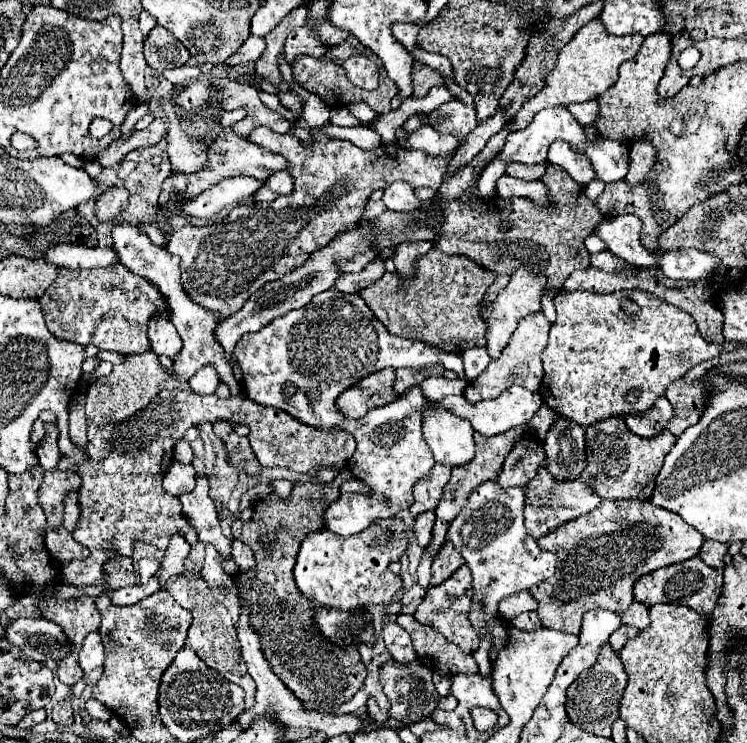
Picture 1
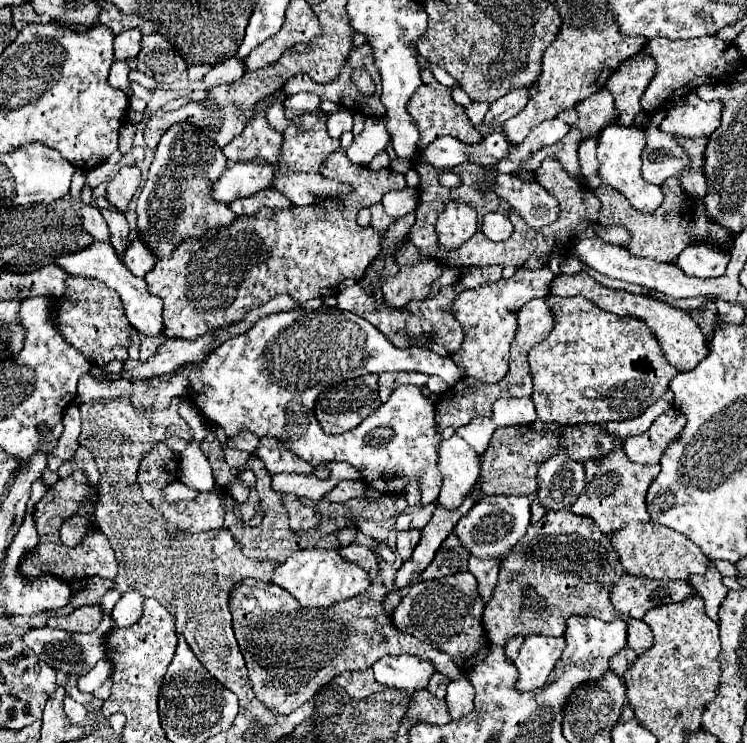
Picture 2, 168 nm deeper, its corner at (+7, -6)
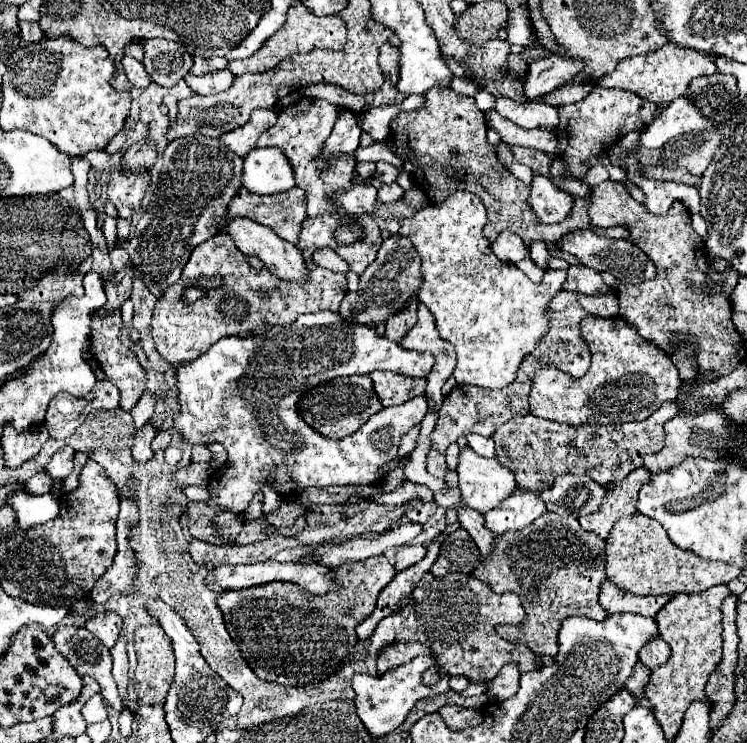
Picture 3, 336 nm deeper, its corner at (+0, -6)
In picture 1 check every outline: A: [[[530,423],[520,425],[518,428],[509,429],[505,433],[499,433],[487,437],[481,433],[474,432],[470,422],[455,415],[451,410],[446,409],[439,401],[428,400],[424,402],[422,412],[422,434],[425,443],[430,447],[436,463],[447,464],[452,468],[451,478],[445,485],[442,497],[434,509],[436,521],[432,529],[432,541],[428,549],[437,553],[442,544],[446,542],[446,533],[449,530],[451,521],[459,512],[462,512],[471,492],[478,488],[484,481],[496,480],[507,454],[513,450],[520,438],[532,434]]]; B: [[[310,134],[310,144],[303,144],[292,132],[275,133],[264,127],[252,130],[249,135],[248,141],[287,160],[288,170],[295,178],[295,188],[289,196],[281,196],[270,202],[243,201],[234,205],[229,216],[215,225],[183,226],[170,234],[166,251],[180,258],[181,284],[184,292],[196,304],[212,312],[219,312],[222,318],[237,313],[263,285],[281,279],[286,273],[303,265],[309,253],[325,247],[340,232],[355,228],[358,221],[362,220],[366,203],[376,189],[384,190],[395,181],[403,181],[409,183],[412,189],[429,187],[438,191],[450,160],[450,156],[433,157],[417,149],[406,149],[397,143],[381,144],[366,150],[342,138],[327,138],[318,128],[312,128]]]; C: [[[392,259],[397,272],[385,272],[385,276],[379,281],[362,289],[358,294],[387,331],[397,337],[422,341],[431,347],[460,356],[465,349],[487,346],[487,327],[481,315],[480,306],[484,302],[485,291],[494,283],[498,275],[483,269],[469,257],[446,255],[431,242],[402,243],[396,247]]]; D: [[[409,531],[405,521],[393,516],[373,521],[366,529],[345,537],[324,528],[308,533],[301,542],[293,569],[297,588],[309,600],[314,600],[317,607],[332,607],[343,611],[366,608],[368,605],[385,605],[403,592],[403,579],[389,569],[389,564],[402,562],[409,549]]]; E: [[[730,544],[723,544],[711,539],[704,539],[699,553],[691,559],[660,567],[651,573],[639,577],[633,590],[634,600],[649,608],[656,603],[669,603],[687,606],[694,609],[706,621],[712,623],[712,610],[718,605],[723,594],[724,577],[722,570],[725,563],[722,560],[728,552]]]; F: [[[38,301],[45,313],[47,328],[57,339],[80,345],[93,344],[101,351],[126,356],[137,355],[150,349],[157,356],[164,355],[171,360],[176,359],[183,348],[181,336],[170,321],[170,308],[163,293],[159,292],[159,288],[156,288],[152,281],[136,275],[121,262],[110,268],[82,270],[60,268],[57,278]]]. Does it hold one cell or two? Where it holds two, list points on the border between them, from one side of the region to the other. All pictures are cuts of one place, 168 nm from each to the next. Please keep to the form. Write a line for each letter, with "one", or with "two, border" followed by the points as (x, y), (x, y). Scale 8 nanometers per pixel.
A: two, border (474, 432), (474, 454), (467, 462), (452, 468)
B: one
C: two, border (434, 246), (416, 263), (414, 270), (410, 274), (402, 275), (397, 272)
D: one
E: two, border (698, 554), (705, 563), (721, 571)
F: two, border (168, 313), (165, 310), (161, 310), (149, 321), (147, 325), (147, 343), (149, 348)

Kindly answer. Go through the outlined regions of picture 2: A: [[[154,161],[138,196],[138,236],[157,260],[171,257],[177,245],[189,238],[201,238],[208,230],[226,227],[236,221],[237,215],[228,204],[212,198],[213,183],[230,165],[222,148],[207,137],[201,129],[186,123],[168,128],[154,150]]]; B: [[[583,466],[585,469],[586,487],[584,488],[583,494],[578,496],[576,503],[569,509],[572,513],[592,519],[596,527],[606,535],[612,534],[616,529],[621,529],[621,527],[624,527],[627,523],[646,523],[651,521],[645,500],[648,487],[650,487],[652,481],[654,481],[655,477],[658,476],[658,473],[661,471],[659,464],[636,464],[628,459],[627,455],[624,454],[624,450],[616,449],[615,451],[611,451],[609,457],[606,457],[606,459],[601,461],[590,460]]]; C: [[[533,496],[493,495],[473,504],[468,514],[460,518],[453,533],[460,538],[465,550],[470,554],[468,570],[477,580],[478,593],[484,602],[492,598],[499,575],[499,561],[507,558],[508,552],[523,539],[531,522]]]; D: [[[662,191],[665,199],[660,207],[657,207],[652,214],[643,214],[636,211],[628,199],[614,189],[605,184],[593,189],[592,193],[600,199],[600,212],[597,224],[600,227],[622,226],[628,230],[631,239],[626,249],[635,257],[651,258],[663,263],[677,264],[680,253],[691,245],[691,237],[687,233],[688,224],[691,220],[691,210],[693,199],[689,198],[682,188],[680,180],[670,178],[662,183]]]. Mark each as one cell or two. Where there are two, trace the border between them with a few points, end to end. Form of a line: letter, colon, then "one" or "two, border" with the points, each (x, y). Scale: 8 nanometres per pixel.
A: one
B: one
C: two, border (470, 554), (479, 558), (490, 557), (498, 561)
D: one

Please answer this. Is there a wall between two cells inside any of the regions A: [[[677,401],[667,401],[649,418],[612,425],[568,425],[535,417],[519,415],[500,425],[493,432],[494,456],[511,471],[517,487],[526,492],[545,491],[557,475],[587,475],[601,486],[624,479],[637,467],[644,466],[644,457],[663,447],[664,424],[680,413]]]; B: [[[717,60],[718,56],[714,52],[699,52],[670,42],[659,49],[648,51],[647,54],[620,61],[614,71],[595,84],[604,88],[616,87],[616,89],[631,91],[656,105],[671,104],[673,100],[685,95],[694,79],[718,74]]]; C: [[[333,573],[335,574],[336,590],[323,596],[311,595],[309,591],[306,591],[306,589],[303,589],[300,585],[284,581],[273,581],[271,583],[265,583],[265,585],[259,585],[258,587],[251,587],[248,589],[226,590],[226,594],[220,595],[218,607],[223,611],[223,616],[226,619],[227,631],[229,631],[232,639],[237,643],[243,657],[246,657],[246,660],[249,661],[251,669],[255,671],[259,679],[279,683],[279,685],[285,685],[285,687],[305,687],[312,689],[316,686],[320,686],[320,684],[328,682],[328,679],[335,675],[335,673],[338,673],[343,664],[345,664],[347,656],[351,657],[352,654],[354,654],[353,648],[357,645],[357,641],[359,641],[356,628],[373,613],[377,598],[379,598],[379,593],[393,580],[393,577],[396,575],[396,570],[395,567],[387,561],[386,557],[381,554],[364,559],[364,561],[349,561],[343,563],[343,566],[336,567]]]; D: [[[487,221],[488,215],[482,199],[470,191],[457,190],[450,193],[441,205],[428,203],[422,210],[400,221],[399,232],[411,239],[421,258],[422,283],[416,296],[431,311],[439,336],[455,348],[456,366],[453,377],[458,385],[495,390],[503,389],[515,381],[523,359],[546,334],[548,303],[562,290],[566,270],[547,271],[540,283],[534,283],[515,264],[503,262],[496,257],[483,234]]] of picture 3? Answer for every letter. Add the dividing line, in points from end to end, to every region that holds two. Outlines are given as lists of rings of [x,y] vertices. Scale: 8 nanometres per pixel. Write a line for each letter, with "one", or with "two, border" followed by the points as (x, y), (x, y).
A: one
B: one
C: one
D: one

